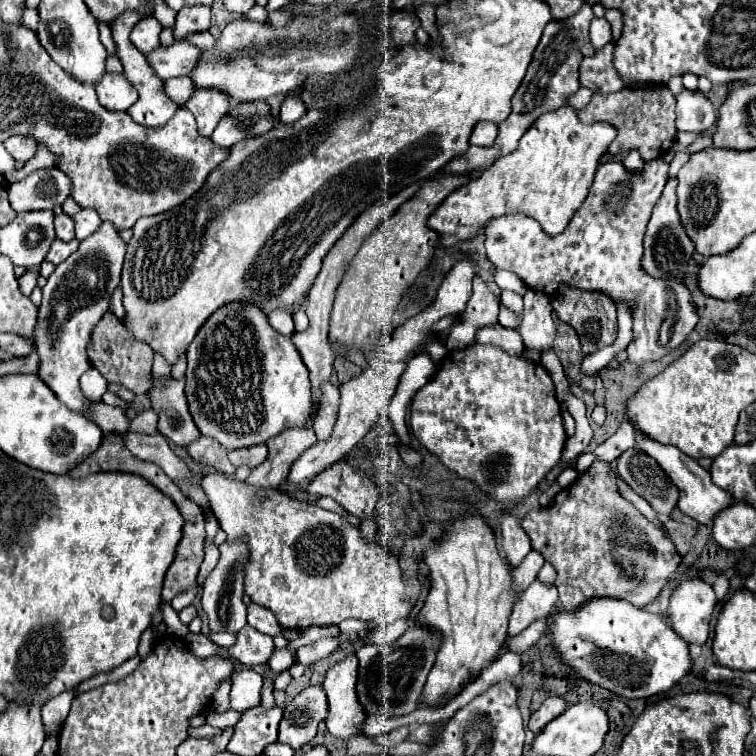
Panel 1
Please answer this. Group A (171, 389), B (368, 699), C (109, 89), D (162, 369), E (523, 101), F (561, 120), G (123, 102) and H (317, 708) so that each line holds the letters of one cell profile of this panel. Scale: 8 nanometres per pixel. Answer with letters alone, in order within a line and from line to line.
A
B
C G
D
E
F
H

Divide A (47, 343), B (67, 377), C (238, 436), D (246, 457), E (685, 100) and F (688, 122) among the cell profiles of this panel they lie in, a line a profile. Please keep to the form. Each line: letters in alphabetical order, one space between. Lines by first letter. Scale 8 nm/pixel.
A B
C
D
E F

